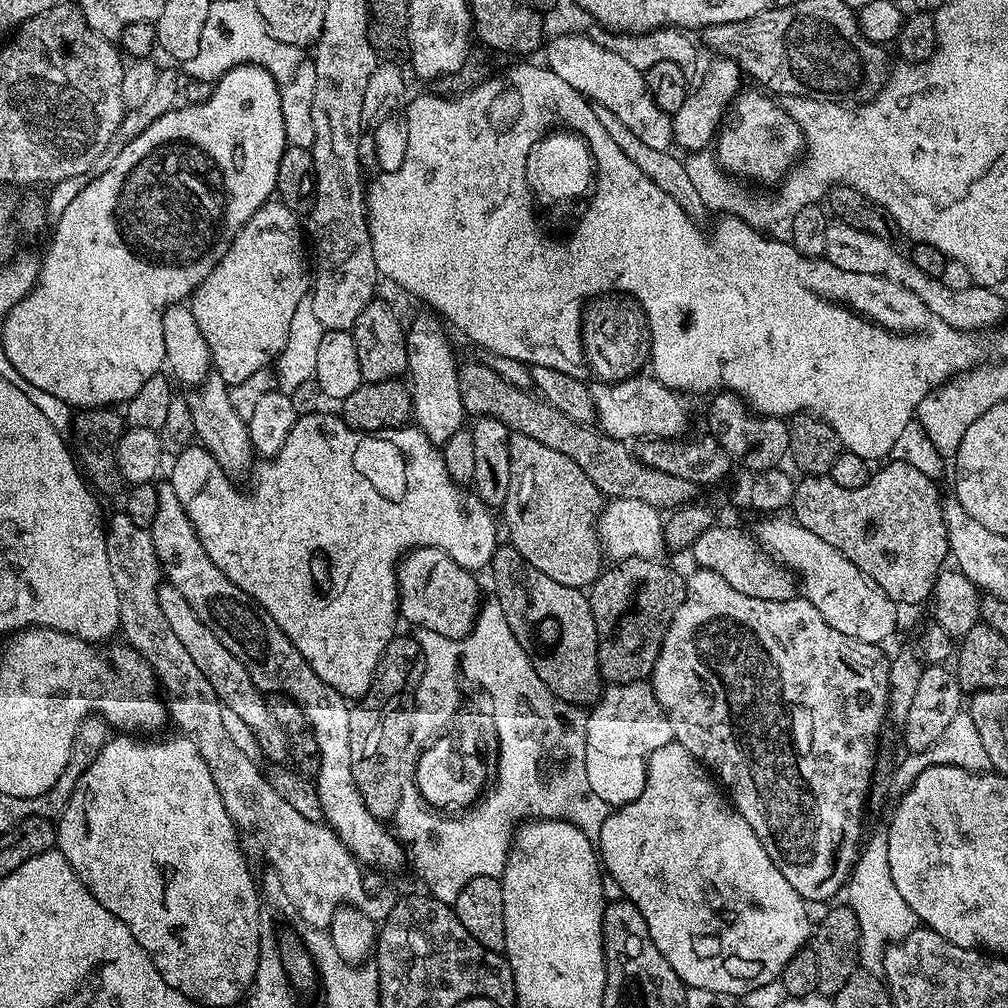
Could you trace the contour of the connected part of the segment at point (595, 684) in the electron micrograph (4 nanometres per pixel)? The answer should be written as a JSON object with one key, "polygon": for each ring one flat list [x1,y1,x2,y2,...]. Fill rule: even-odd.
{"polygon":[[511,546,497,547,492,555,491,572,492,580,496,583,494,599,502,606,502,614,514,638,518,638,522,650,528,652,538,678,542,678,542,682,556,695,557,700,565,700,567,704,577,706,595,704,600,699,602,681,598,666,598,630,588,596,581,589,562,586,554,582,554,578,546,578,542,570,530,566,521,552]]}

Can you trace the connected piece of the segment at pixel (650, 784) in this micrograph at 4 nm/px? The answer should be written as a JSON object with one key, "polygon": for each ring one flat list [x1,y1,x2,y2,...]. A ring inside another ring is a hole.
{"polygon":[[675,742,666,746,658,746,654,754,650,754,648,759,648,769,646,770,646,786,634,802,624,804,621,808,609,811,606,822,602,822,600,839,598,841,598,856,602,861,602,868,605,873,621,888,623,899,634,902,638,910,642,910,642,918,646,918,646,926,650,930,650,938,654,946,670,962,674,974,687,987,704,987,708,991,724,996,737,996,743,998,748,992,755,990,758,986,764,986,766,983,774,982,780,979,782,970,794,954,798,954,800,948,809,943,810,937,814,932,814,923,807,916,806,901,786,882,786,877,782,875,782,870,774,866,770,854,762,846,758,834,750,830,750,822,742,818,742,814,732,807,727,795,722,791,721,785,710,775,709,769,705,768,700,761,686,750,686,746]]}

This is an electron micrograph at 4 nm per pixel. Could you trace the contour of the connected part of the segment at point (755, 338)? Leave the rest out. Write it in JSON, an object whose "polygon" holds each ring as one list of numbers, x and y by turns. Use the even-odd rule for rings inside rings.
{"polygon":[[516,64,505,76,493,75,486,82,461,91,461,96,452,96,449,100,444,96,413,95,407,105,408,145,404,148,404,161,393,172,382,173,366,188,368,233,374,250,377,273,383,279,385,276,386,279,393,280,402,291,417,296,435,315,443,318,449,325,452,323,458,331,465,332,478,347,485,348,488,354,510,358,532,368,550,366,550,370,562,370,562,374,567,376,583,377,586,365,580,334,576,330,564,332,564,312,570,311,575,304,583,305,594,296,627,294,644,309,648,319,652,335,651,375,668,388,680,394,685,394,684,392,715,394,721,389,736,392,747,404,752,405,753,412,759,412,762,416,788,418,798,412,811,412,813,416,819,416,831,426,847,451,858,454,869,462,880,459,883,461,891,457,892,448,898,442,902,430,907,423,914,420,919,403,933,389,948,383,950,377,959,377,961,373,981,363,980,344,971,331,960,331,942,322,920,298,910,294,910,290,886,278,878,278,874,274,858,274,854,270,838,270,838,266,831,264,827,258,804,256,787,239,773,238,753,228,739,215,726,217,707,236,696,225,697,221,688,215,686,209,678,206,678,202,674,202,674,198,670,198,666,190,650,182,650,178,623,153,622,149,618,148,617,143,610,138,609,132,598,120,596,109,590,101,578,90,574,90,570,82,558,78,558,74,554,74,552,68,540,64],[556,125,591,134,596,147,596,157,600,160,600,196,596,196,594,211,588,212,588,220,580,224,580,232,576,232,576,236,572,236,572,240,567,242,544,240,544,236,536,232,528,208,532,195,530,190,524,187,526,158,530,154,534,140]]}

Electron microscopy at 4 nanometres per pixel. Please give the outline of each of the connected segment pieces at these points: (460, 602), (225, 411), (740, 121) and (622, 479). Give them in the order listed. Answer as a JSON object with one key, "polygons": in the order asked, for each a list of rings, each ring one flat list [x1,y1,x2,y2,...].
{"polygons":[[[414,548,401,559,396,570,399,615,413,620,419,629,459,640,472,631,482,607,476,579,441,548]],[[212,370,197,387,187,393,186,399,193,415,195,439,215,458,224,473,239,478,248,467,251,469,254,449,248,437,248,426,232,404,232,394,224,379]],[[744,90,736,97,730,108,732,121,719,129,714,148,720,166,727,173,738,178,746,176,760,184,775,185,783,180,805,155,804,135,794,118,790,118,788,111,771,95,760,90,755,91]],[[461,363,456,369,456,377,458,394,462,394,462,406,469,417,498,418,508,427,509,433,526,434,526,438,535,438,542,442,542,446,550,446,550,450,566,454,566,458,582,466,586,478,598,486,600,495,605,498,634,498,661,510,675,510,695,501,699,492,702,492,698,484,689,482,686,478,646,466,625,441,607,436,592,424,579,424,566,418,566,414,562,414,535,391,519,388,517,384,502,378,492,369,491,363]]]}

